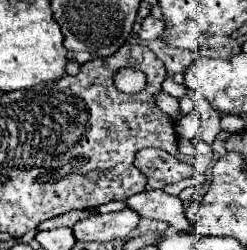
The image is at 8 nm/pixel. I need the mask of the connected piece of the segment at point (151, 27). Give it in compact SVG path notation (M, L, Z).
M147 16L141 24L141 32L139 32L139 38L141 40L157 40L165 30L165 24L153 16Z

